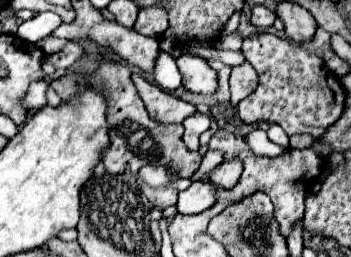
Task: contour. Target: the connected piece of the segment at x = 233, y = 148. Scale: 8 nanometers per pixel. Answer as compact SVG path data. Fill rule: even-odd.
M219 128L211 136L209 148L221 148L221 150L225 150L225 160L239 158L243 162L243 166L245 166L239 184L233 190L229 190L229 194L225 194L225 190L217 190L217 204L213 208L209 208L209 210L225 210L227 204L233 204L233 196L235 196L235 200L239 200L239 198L249 196L249 192L265 190L269 194L273 206L275 206L275 218L277 218L277 222L281 226L281 234L287 236L291 232L293 224L297 220L303 220L305 196L307 196L311 184L317 180L317 176L321 174L321 170L325 166L325 160L319 154L315 154L311 148L307 148L307 150L287 148L283 154L279 154L275 158L255 156L243 136L235 136L235 134L227 132L225 128Z

